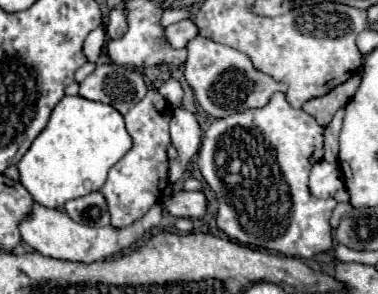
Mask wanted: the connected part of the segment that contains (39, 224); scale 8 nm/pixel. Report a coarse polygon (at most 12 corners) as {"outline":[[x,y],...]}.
{"outline":[[162,202],[126,228],[76,224],[34,204],[22,240],[42,256],[92,264],[160,224]]}

